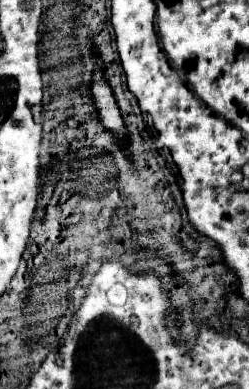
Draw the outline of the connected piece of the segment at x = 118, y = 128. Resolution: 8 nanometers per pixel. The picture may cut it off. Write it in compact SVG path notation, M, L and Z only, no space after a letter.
M101 67L95 71L91 91L93 91L95 107L99 109L99 115L101 115L103 125L105 125L109 131L113 131L113 135L125 145L125 141L123 141L123 139L125 139L123 117L121 117L121 113L119 113L119 107L117 107L117 103L115 103L115 97L113 97L113 93L111 93L109 83L103 79Z

